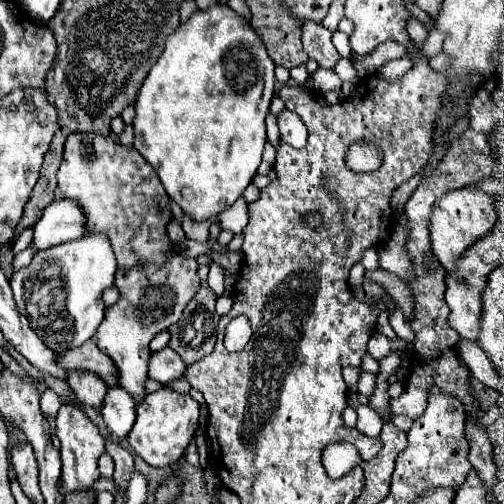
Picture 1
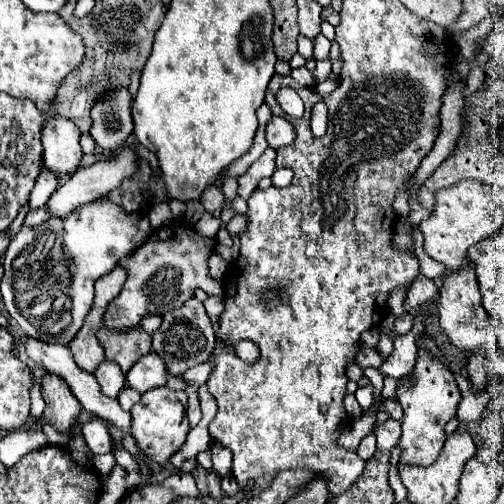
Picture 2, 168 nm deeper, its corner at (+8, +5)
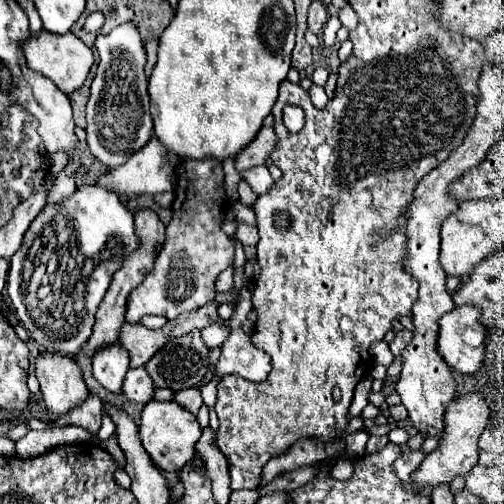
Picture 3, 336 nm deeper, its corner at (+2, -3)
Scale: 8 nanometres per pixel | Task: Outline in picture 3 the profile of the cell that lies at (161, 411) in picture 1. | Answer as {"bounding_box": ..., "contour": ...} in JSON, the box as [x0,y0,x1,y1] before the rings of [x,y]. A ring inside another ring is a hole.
{"bounding_box":[140,400,202,472],"contour":[[[150,400],[142,410],[140,420],[140,438],[144,450],[150,454],[152,462],[166,472],[180,472],[196,454],[196,442],[202,436],[202,428],[194,414],[190,414],[178,402],[160,402]]]}

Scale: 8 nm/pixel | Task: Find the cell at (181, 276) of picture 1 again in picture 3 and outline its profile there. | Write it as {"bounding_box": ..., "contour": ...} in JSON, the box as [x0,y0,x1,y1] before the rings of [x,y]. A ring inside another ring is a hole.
{"bounding_box":[126,158,234,324],"contour":[[[214,158],[208,160],[182,160],[178,164],[178,190],[172,204],[174,218],[166,228],[166,240],[162,242],[162,250],[156,256],[154,268],[150,274],[146,274],[144,282],[132,290],[128,296],[128,308],[126,308],[126,322],[138,324],[146,314],[158,314],[168,320],[178,318],[184,312],[192,312],[194,308],[206,306],[214,302],[216,298],[216,278],[222,270],[226,270],[232,264],[234,258],[234,244],[230,242],[230,236],[226,236],[220,230],[220,224],[224,220],[224,172],[220,174],[220,162]]]}

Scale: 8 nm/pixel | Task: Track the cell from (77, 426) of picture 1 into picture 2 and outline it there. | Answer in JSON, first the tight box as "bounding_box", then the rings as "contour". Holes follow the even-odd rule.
{"bounding_box":[40,372,82,436],"contour":[[[46,372],[42,376],[40,386],[42,386],[42,398],[46,402],[44,420],[70,436],[72,434],[70,428],[74,426],[82,410],[80,402],[76,400],[68,384],[64,384],[64,380],[52,372]]]}

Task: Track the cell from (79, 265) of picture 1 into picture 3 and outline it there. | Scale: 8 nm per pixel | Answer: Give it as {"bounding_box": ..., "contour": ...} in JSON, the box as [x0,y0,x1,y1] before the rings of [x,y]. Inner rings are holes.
{"bounding_box":[6,184,140,356],"contour":[[[94,184],[80,186],[70,200],[56,206],[46,206],[26,230],[20,250],[10,260],[6,280],[12,310],[32,340],[40,344],[44,352],[64,356],[76,354],[92,334],[94,314],[104,298],[112,274],[122,268],[126,256],[130,256],[130,252],[138,246],[140,238],[134,228],[134,214],[120,202],[118,196],[114,196],[114,192],[106,188]]]}

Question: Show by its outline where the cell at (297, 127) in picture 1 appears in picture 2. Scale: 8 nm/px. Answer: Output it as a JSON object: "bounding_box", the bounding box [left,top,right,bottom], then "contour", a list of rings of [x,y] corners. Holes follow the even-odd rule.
{"bounding_box":[266,116,296,150],"contour":[[[272,116],[268,126],[266,126],[266,142],[270,148],[278,150],[282,146],[292,144],[292,138],[296,138],[296,134],[292,134],[292,124],[284,118],[276,118]]]}

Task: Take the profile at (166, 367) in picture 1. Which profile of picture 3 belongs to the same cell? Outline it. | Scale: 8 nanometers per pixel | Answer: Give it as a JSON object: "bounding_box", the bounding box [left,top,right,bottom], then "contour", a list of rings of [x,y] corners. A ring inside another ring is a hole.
{"bounding_box":[122,368,154,404],"contour":[[[134,368],[126,372],[126,380],[122,386],[122,394],[132,400],[132,402],[140,402],[146,404],[154,398],[154,382],[150,380],[150,374],[146,372],[146,368]]]}

